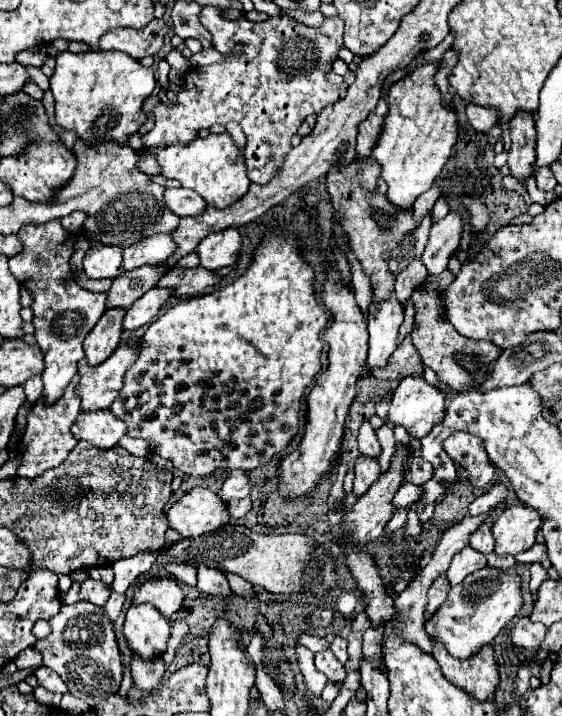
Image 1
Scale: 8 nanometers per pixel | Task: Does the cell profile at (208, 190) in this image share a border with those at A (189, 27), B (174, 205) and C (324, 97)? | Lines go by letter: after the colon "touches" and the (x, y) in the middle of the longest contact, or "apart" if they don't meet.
A: apart
B: touches (196, 192)
C: touches (176, 142)

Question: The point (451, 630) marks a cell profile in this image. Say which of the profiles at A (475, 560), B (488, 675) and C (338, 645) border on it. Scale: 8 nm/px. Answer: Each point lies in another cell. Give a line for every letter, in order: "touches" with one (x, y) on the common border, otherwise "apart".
A: touches (470, 574)
B: touches (455, 656)
C: apart

